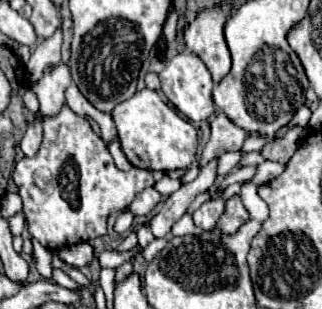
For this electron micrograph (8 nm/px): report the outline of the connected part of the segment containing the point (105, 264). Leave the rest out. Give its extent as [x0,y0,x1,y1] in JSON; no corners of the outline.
[98,248,137,268]

